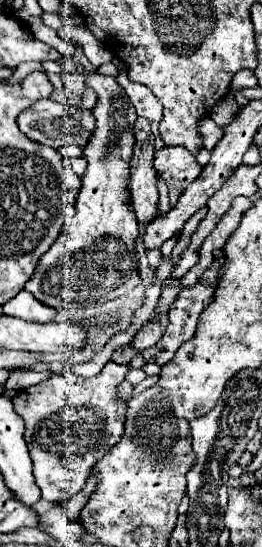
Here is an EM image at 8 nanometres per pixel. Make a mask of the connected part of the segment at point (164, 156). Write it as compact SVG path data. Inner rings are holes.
M164 146L162 150L156 150L152 164L156 174L180 192L202 172L202 166L184 146Z

